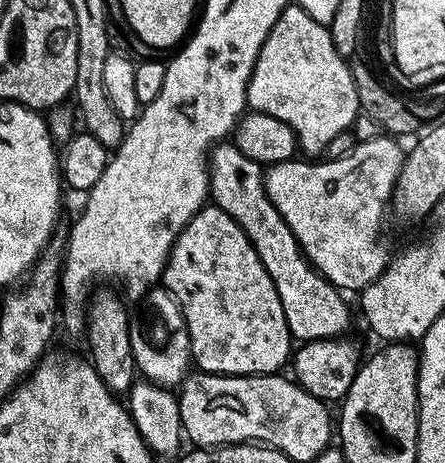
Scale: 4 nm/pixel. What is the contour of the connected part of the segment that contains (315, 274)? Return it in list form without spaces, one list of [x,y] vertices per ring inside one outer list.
[[[223,141],[210,153],[210,194],[213,206],[224,209],[240,229],[252,241],[252,249],[256,249],[256,257],[268,269],[268,277],[272,277],[272,285],[276,285],[276,293],[280,297],[280,305],[284,305],[284,321],[288,321],[291,336],[298,341],[312,339],[337,340],[350,327],[350,307],[346,304],[347,296],[333,287],[324,276],[318,272],[306,259],[306,254],[300,249],[292,229],[288,229],[288,221],[280,217],[280,209],[272,205],[266,192],[266,177],[263,164],[257,163],[251,157],[246,157],[233,141]]]

